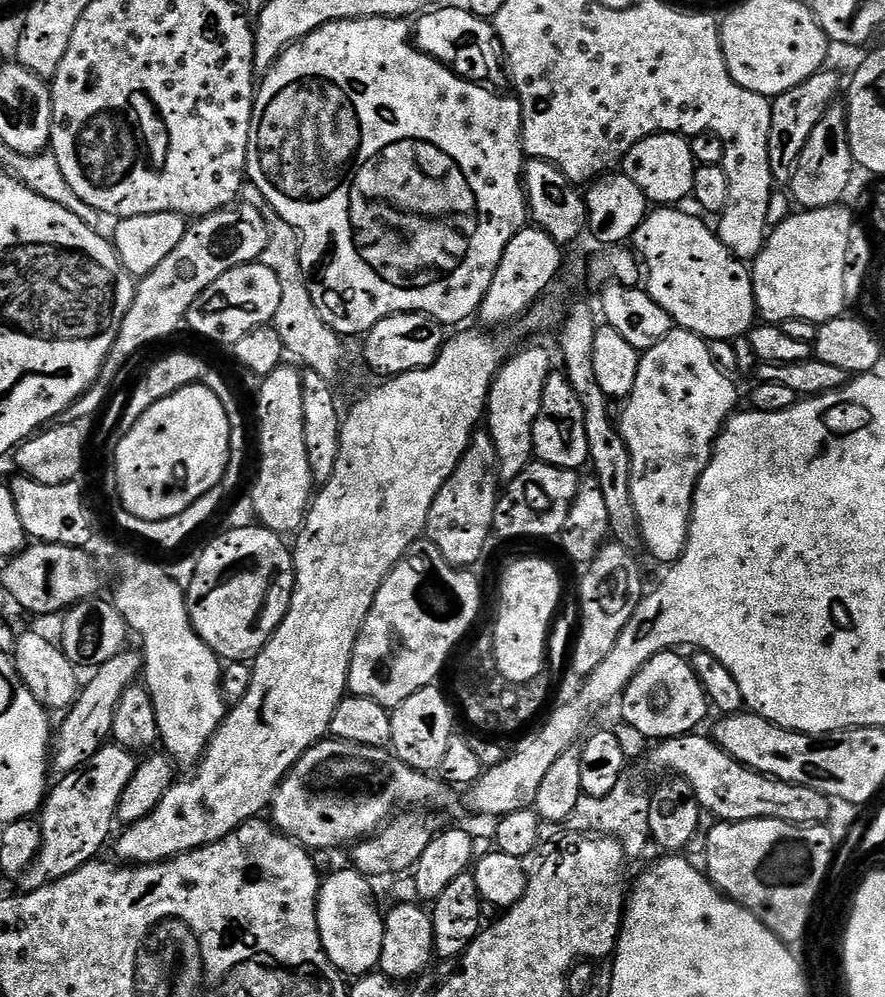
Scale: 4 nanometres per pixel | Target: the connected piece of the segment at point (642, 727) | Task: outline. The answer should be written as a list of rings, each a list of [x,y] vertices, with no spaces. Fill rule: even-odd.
[[[660,650],[650,662],[646,662],[636,672],[636,676],[624,687],[624,694],[618,701],[618,709],[624,715],[624,720],[640,736],[649,736],[652,742],[670,740],[674,736],[686,736],[697,731],[696,728],[710,713],[710,701],[700,680],[696,677],[691,663],[680,657],[676,650]]]

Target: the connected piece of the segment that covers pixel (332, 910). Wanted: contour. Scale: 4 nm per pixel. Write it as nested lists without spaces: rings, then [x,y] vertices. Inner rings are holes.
[[[355,870],[336,872],[323,877],[316,913],[322,946],[341,973],[359,978],[375,969],[380,963],[382,938],[384,937],[384,916],[372,901],[372,888],[361,873]]]

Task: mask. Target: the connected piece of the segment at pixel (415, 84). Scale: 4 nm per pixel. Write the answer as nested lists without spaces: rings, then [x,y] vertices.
[[[375,16],[374,18],[362,18],[361,20],[339,20],[338,22],[322,25],[308,36],[303,36],[297,44],[291,44],[279,56],[273,68],[263,73],[262,79],[259,81],[256,90],[256,105],[252,107],[247,179],[250,181],[251,187],[257,188],[266,198],[266,202],[270,202],[270,206],[274,206],[277,214],[282,218],[286,218],[286,222],[290,222],[290,226],[296,229],[300,237],[300,265],[304,271],[306,290],[312,296],[313,305],[319,308],[321,313],[328,315],[329,312],[332,315],[329,320],[326,320],[327,327],[341,338],[347,338],[347,336],[363,337],[379,320],[399,312],[421,312],[445,326],[460,324],[463,320],[470,319],[471,316],[473,319],[480,311],[480,303],[486,298],[486,290],[490,290],[490,282],[494,282],[498,262],[502,262],[502,254],[506,254],[506,246],[510,246],[510,238],[514,238],[514,234],[518,234],[529,223],[528,197],[524,191],[524,181],[522,179],[526,153],[524,150],[524,115],[522,114],[520,101],[512,94],[495,96],[492,93],[495,91],[491,87],[483,84],[471,84],[470,81],[464,79],[463,75],[456,73],[455,76],[452,71],[453,69],[449,65],[443,64],[433,56],[426,55],[416,47],[414,32],[407,19],[395,20],[394,18]]]

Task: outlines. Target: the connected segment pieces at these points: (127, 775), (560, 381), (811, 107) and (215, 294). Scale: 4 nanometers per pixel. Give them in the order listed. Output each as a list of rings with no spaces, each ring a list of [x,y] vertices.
[[[108,742],[78,771],[59,777],[60,785],[57,788],[55,785],[47,793],[38,813],[42,850],[24,875],[19,877],[18,884],[23,891],[33,892],[58,878],[66,878],[66,874],[74,874],[74,870],[101,855],[100,847],[107,842],[112,824],[117,823],[116,811],[122,790],[126,790],[130,778],[134,778],[137,763],[137,757],[127,748]]]
[[[560,370],[549,371],[546,386],[542,390],[542,406],[532,427],[532,450],[535,459],[542,464],[580,470],[589,463],[588,443],[586,442],[586,422],[584,407],[574,394],[567,375]]]
[[[821,70],[815,72],[806,82],[798,82],[794,90],[786,90],[786,94],[775,97],[772,100],[772,117],[770,118],[770,170],[772,179],[777,185],[791,185],[792,172],[796,168],[798,158],[805,148],[806,142],[810,139],[810,133],[814,126],[822,122],[822,114],[833,107],[836,94],[841,93],[842,80],[836,72]]]
[[[243,264],[218,278],[190,306],[186,317],[187,327],[192,327],[200,336],[213,340],[216,344],[231,346],[242,338],[242,334],[250,334],[263,324],[275,321],[276,311],[282,308],[282,282],[278,274],[270,266],[261,264]]]

